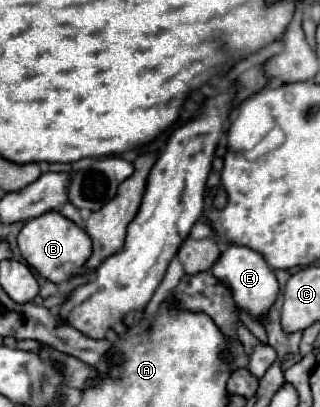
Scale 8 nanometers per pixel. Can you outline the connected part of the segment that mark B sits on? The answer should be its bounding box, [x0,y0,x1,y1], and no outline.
[18,211,92,283]

